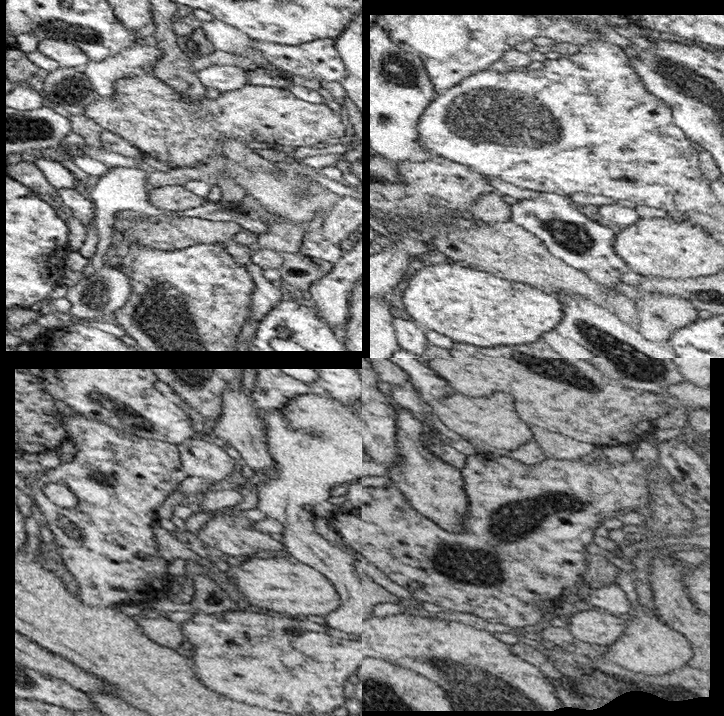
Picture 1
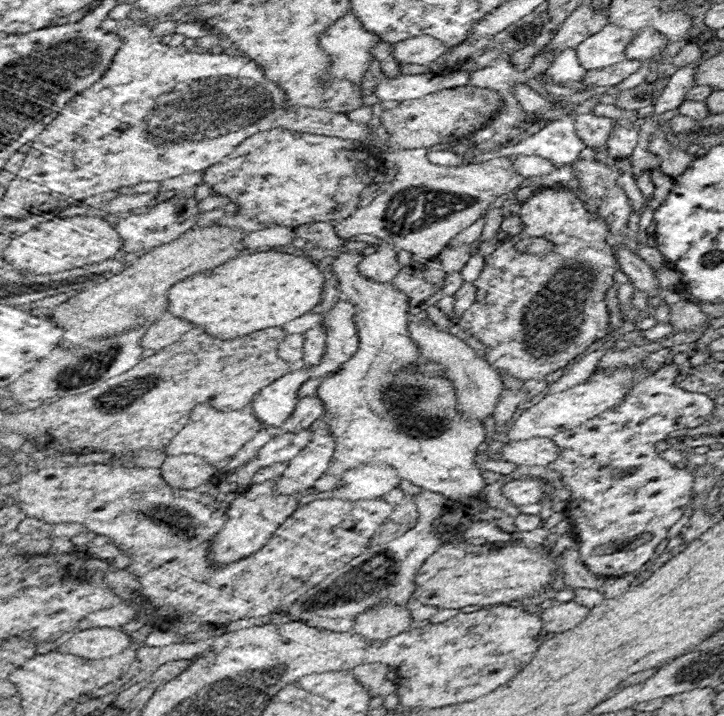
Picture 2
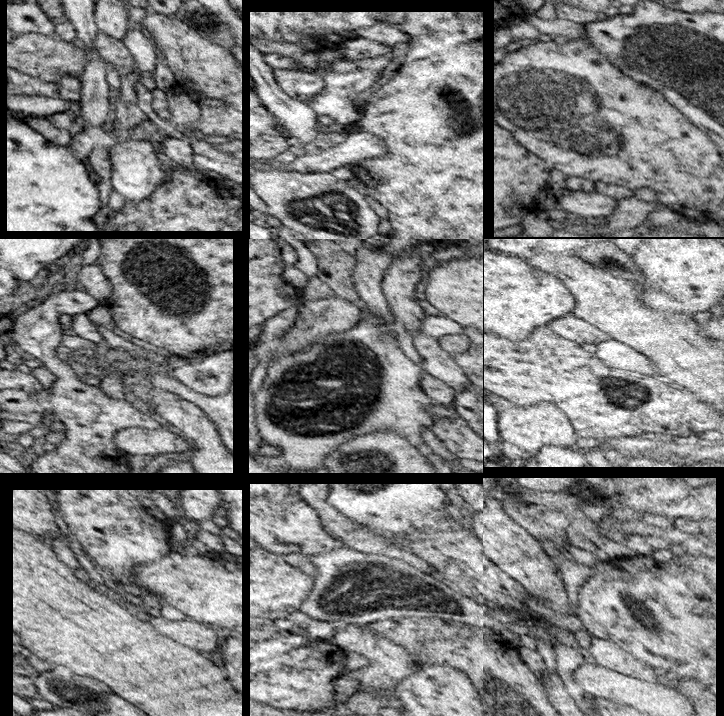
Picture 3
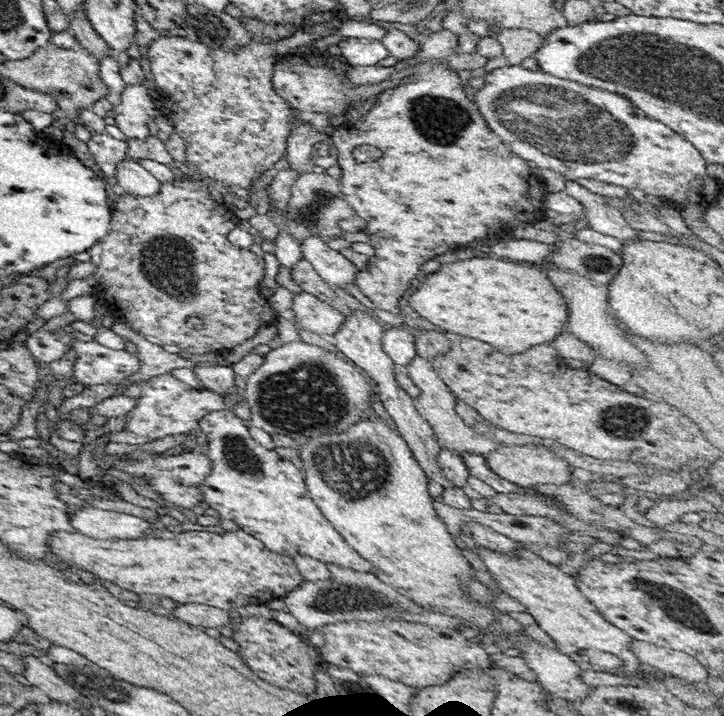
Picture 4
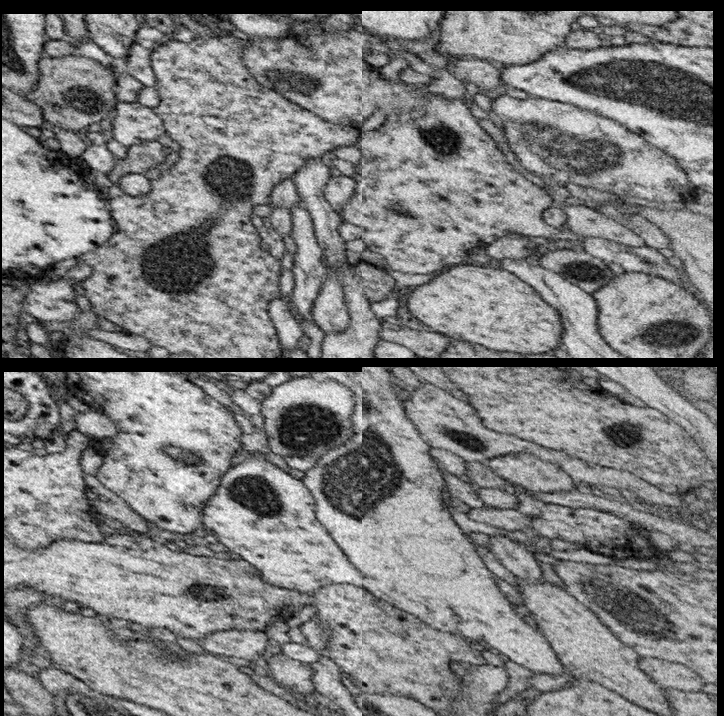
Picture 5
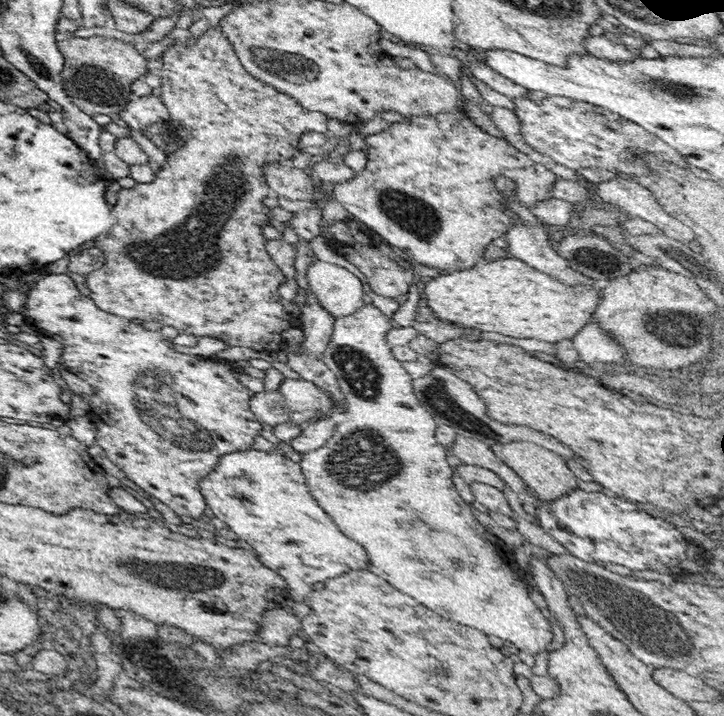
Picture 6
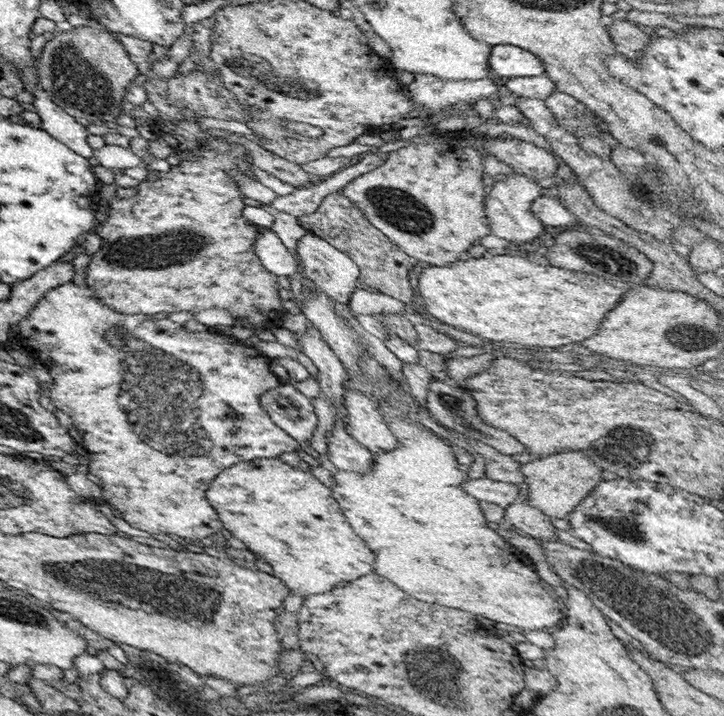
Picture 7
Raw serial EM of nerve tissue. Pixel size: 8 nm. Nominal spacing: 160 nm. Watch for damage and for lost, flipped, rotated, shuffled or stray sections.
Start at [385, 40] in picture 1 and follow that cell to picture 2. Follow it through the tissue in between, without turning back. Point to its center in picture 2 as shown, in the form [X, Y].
[349, 46]

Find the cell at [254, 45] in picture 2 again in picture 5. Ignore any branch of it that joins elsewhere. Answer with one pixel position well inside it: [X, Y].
[428, 187]

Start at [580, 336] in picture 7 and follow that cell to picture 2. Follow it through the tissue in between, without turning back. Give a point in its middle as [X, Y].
[262, 290]

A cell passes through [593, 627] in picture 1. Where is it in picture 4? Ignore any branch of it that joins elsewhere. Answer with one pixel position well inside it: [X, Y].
[682, 666]

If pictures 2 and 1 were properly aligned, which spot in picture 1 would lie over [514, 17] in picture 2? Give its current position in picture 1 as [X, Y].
[211, 23]

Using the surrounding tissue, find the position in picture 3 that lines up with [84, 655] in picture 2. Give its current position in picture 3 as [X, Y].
[619, 667]

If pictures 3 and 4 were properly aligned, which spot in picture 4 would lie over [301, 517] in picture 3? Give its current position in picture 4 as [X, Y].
[291, 500]

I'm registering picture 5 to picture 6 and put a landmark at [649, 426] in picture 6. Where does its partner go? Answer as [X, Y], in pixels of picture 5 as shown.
[647, 430]

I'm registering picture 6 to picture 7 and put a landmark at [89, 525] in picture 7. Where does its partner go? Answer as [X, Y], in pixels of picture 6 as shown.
[94, 501]

